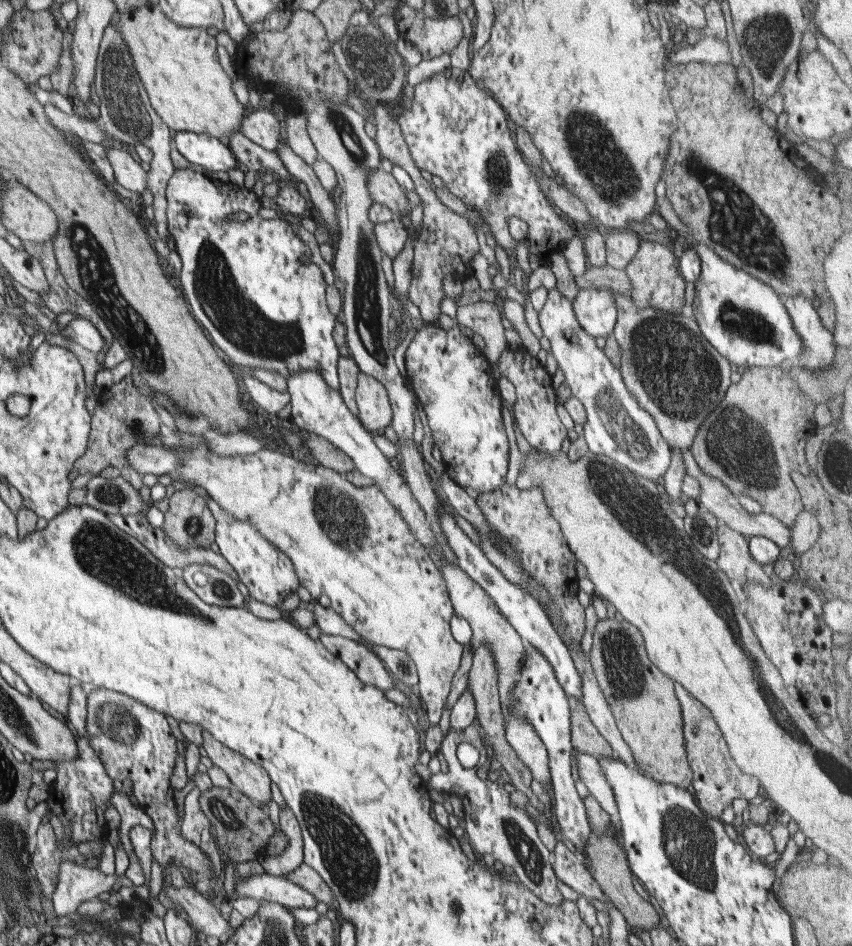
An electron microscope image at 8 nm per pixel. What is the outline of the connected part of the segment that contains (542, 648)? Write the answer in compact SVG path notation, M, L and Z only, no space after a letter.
M449 510L438 513L438 517L450 548L458 557L458 567L466 572L476 584L480 585L486 591L486 594L489 594L494 599L499 611L508 619L508 622L514 627L514 630L521 636L521 639L529 646L538 649L548 659L565 693L582 701L582 677L576 668L569 648L563 643L561 636L554 628L553 623L541 604L520 585L508 582L508 580L500 574L498 568L492 566L492 562L490 562L490 559L483 553L480 546L473 543L468 535L458 527Z

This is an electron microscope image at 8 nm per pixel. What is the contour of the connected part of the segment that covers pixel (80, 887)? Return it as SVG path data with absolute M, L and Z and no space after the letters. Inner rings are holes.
M62 861L57 888L52 896L55 914L63 917L74 913L83 902L92 900L101 892L112 891L116 880L116 873L108 875L99 868L85 868Z

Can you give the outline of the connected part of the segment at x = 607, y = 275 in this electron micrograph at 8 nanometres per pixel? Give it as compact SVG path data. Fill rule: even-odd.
M606 265L603 267L591 267L582 276L575 277L578 290L588 287L606 287L615 294L629 296L633 286L624 269Z

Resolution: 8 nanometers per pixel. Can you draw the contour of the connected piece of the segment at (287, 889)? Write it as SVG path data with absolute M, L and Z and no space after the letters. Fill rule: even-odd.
M267 872L260 875L252 875L250 877L241 879L238 875L235 881L235 895L236 897L248 897L258 900L269 900L270 902L277 902L284 907L289 908L315 908L318 902L317 898L310 894L307 890L300 888L297 884L290 882L286 876L274 876Z

